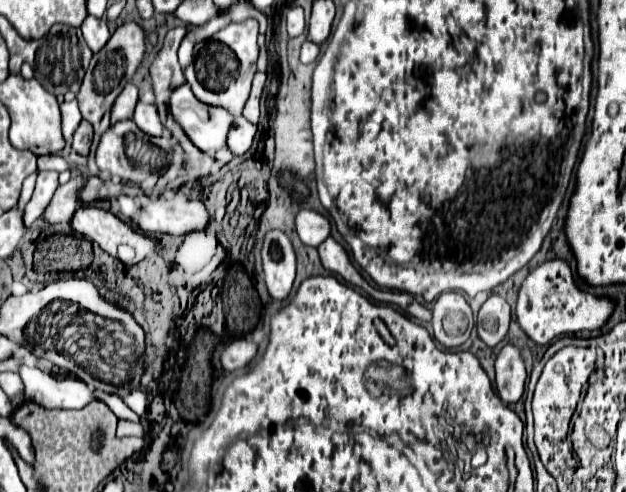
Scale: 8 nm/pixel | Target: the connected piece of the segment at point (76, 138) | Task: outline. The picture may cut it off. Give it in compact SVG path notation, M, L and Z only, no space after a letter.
M81 121L81 125L77 127L77 131L73 135L73 149L79 155L89 155L91 143L93 143L93 127L87 121Z

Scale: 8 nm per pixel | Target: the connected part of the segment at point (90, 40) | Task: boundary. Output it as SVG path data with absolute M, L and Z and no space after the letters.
M93 15L87 17L87 21L81 25L81 31L83 31L85 43L89 45L89 49L93 53L99 53L101 47L105 45L105 41L109 41L109 37L111 37L111 33L107 29L107 21L105 19L97 19Z

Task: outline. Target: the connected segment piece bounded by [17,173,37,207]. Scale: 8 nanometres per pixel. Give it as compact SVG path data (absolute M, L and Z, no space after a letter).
M37 173L29 175L29 177L23 181L21 195L19 195L19 201L17 201L17 205L19 205L19 207L25 207L25 205L27 205L27 201L31 199L31 195L33 195L33 189L35 189L35 179L37 179Z

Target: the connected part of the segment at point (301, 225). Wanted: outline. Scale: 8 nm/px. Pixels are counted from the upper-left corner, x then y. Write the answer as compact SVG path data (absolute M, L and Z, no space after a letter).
M303 209L295 217L295 231L303 245L317 247L321 241L325 241L325 237L329 237L331 225L321 213Z

